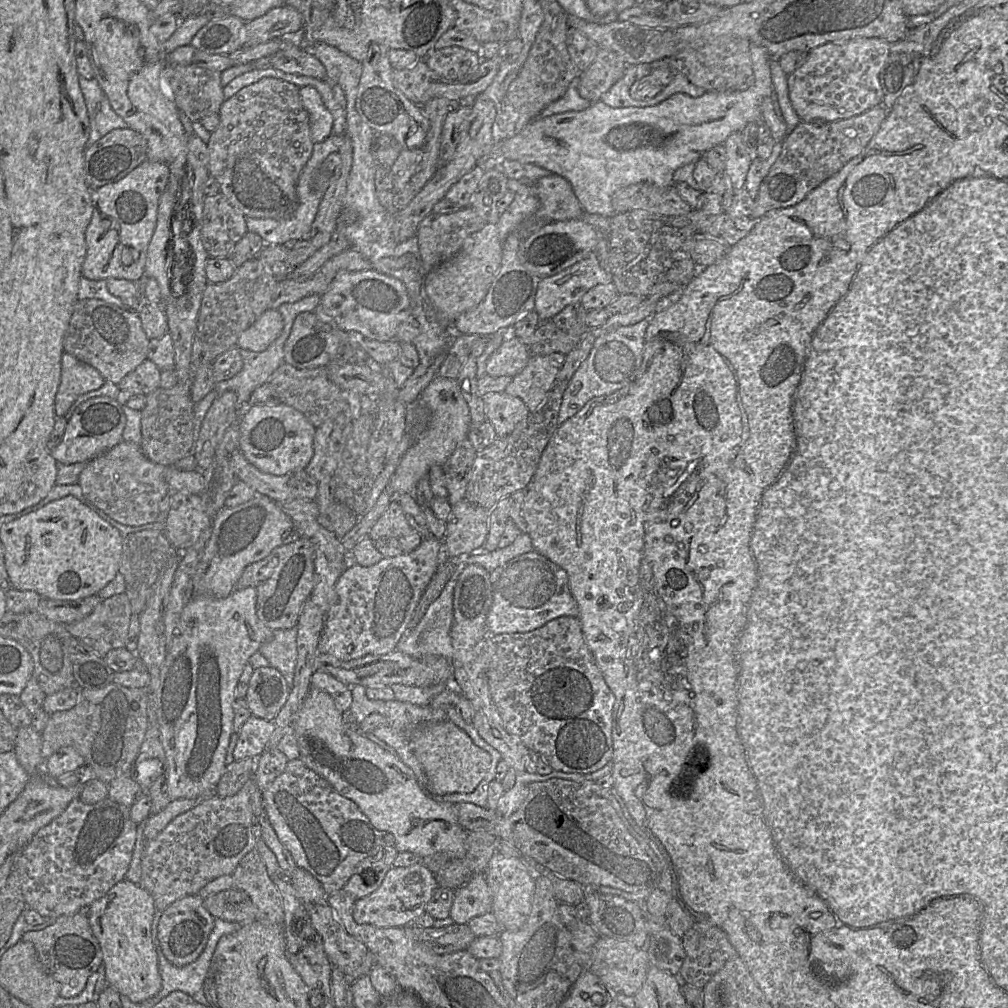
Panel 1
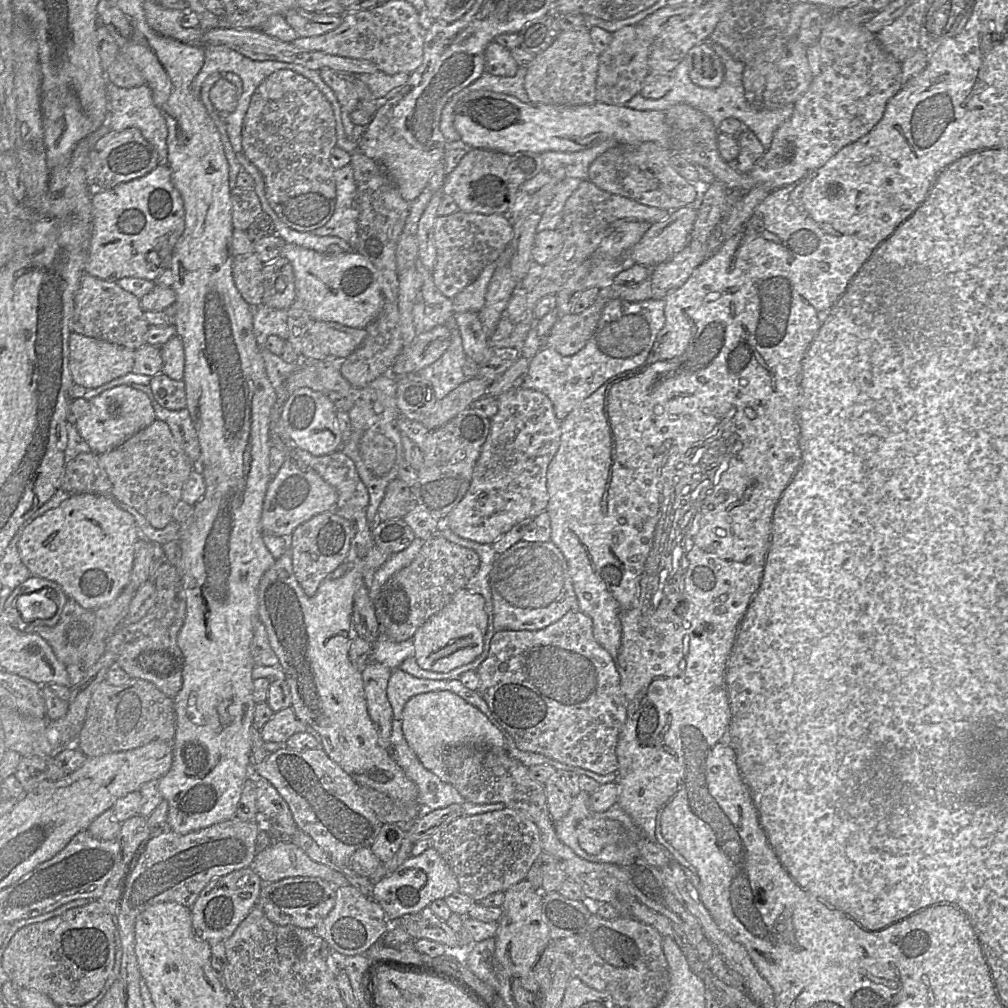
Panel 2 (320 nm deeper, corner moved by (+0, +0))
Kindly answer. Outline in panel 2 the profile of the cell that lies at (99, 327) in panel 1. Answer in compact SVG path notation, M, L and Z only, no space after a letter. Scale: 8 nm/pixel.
M87 273L83 275L74 297L71 332L137 351L146 344L149 326L140 301L133 294L122 289L116 281L105 281Z

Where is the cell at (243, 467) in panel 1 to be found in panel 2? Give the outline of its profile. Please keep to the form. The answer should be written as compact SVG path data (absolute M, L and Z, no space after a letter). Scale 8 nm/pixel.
M297 447L302 462L315 470L338 493L337 507L353 507L365 510L369 504L369 492L361 480L354 462L342 451L315 456Z

